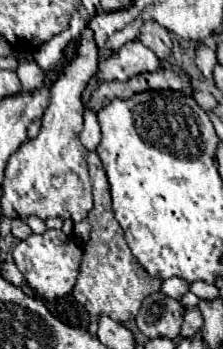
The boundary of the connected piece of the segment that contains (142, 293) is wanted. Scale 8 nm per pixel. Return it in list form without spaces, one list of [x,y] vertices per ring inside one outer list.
[[[96,152],[88,154],[88,168],[94,184],[94,208],[88,212],[88,222],[92,226],[90,240],[84,246],[84,256],[80,264],[80,274],[74,286],[74,298],[90,312],[90,316],[110,316],[114,322],[130,322],[136,318],[140,304],[146,296],[160,290],[160,280],[152,278],[142,266],[138,266],[136,258],[130,254],[126,246],[122,228],[112,212],[110,202],[110,184],[106,178],[106,170]]]

